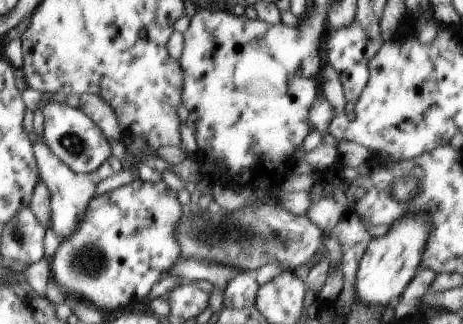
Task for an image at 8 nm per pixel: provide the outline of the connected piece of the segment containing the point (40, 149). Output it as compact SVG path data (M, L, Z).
M30 132L29 140L33 143L34 155L36 158L38 170L41 180L45 182L47 190L50 192L51 202L51 227L53 232L59 240L67 240L77 224L85 218L85 210L87 210L87 204L95 194L97 187L97 180L93 180L91 173L77 173L73 172L69 166L64 162L61 162L51 150L49 150L49 144L47 140L41 136L37 136L34 132Z

